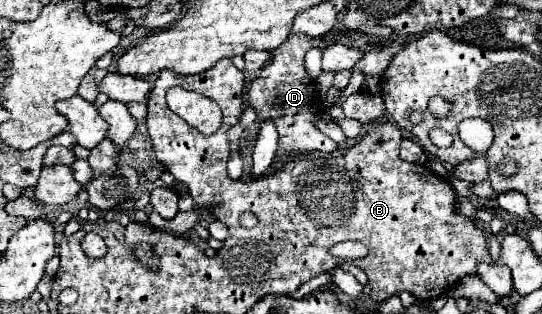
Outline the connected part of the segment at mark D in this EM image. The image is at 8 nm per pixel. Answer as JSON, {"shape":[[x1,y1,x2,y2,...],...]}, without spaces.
{"shape":[[292,33,286,39,286,43,274,51,274,61,270,65,266,65,266,69,262,69,250,81,248,91,246,91,248,107,252,107,256,111,258,121,262,121,262,123,272,121,278,129,280,141,278,141,278,151,276,151,276,159,274,159,276,163,280,163,296,153,312,153,312,151,334,153,334,151,338,151,338,143,334,143,330,137,320,133,314,123,324,109,320,103,320,95,316,91,314,79,308,75,306,65,304,65,304,55,312,47,326,49,328,41,324,37,308,37,304,33]]}

